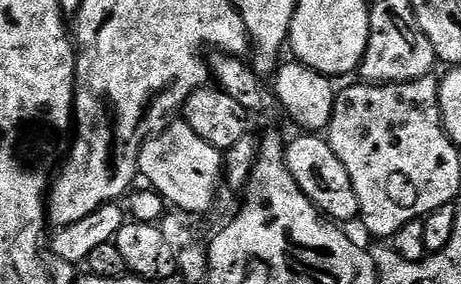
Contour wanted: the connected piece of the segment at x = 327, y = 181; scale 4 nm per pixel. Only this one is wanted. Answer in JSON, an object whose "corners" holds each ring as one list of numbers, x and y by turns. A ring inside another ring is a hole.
{"corners":[[301,132,298,138,289,138,285,147,285,163,299,188,311,200,311,204,316,206,326,218,338,223,358,221,361,209,359,208,359,196,355,196,355,184,351,184,351,176,347,172,346,166,340,162,339,156,331,152,331,144,328,137,317,132]]}

